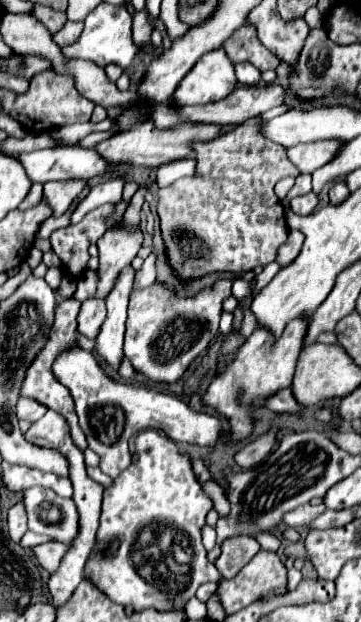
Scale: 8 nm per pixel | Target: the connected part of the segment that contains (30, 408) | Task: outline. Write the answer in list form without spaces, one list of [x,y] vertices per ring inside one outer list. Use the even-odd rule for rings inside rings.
[[[21,397],[21,401],[17,403],[17,417],[19,419],[27,419],[27,421],[37,421],[47,413],[47,407],[41,405],[39,401],[33,401],[29,397]]]

